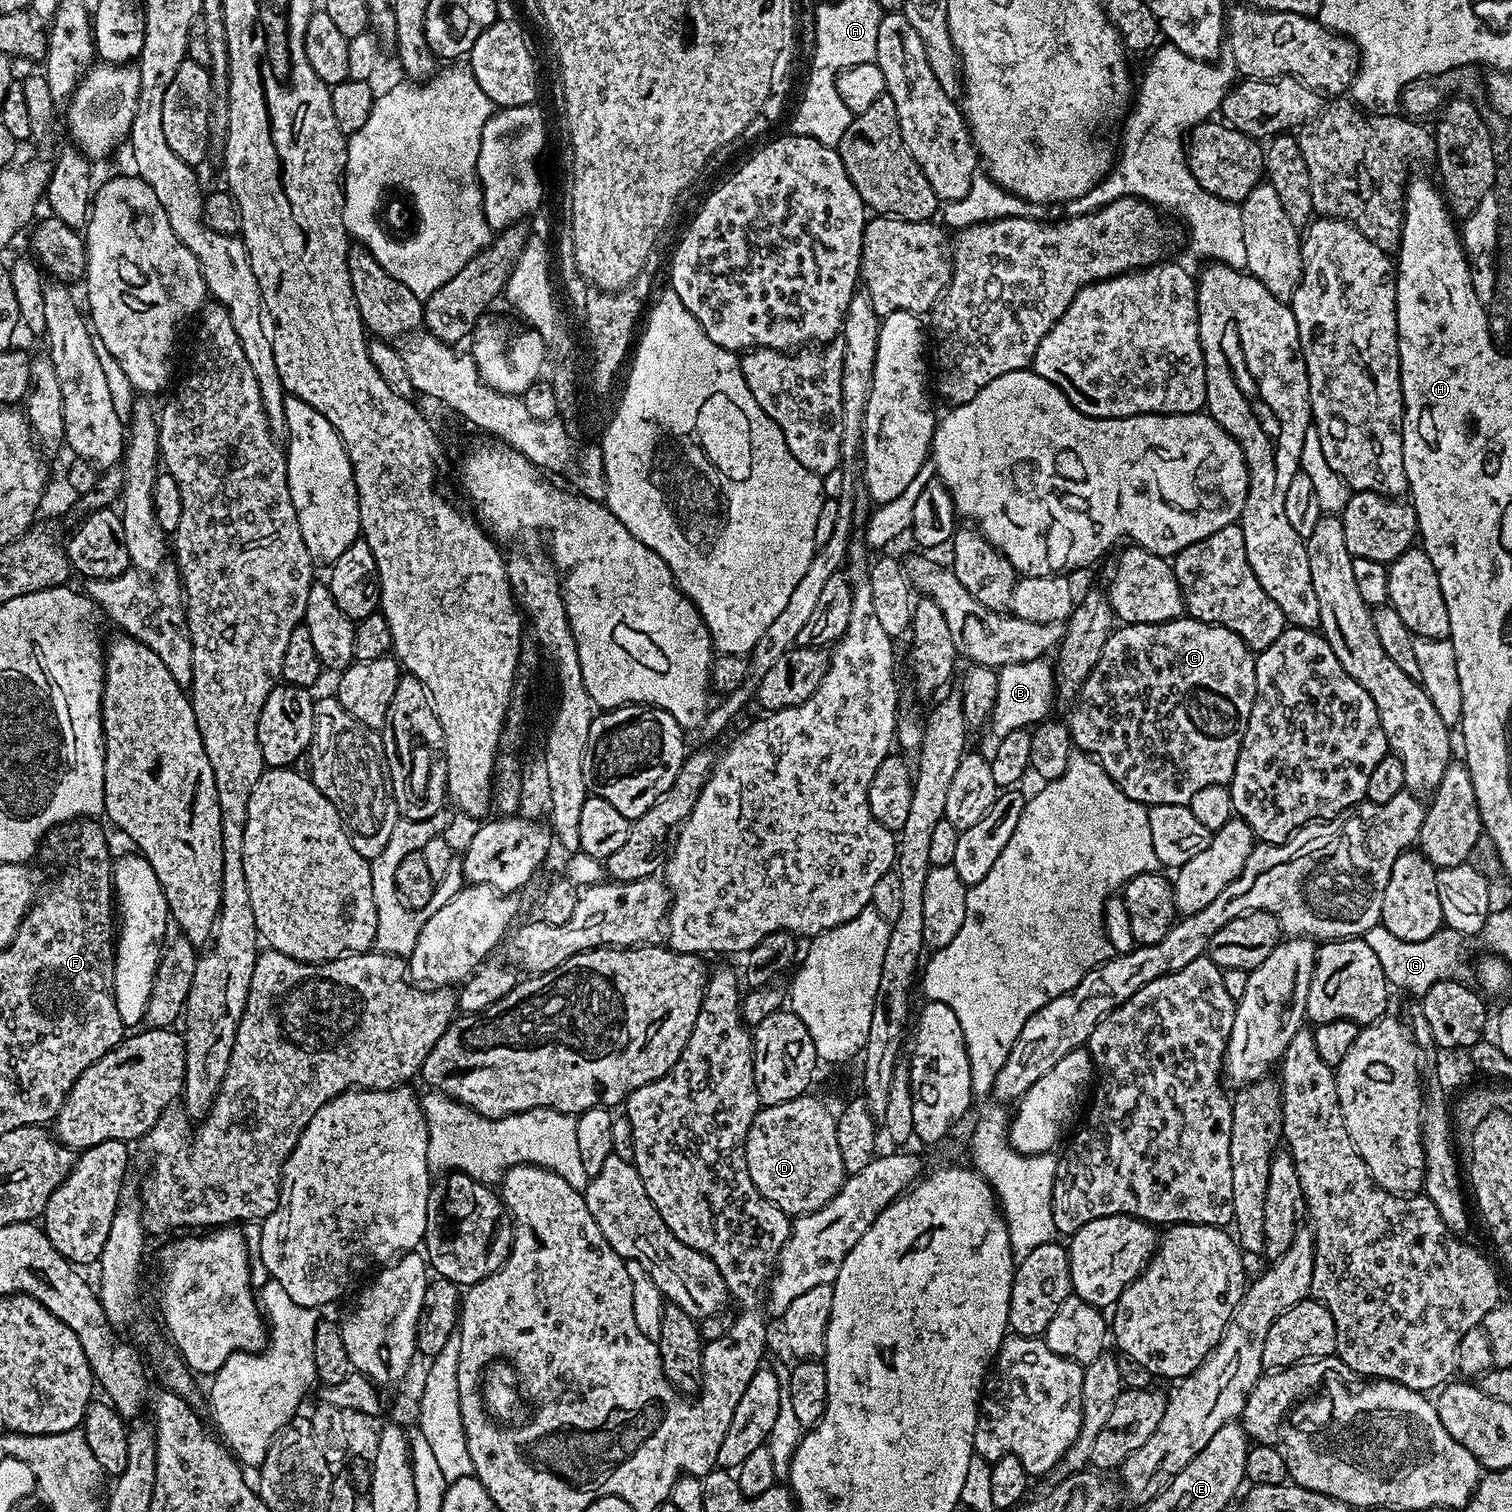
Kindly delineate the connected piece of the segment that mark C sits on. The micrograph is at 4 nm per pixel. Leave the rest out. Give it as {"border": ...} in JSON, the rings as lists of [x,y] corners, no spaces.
{"border":[[[1177,618],[1167,620],[1164,624],[1124,624],[1113,631],[1112,637],[1102,650],[1102,658],[1098,658],[1098,666],[1094,666],[1086,682],[1080,687],[1080,694],[1071,705],[1072,717],[1066,720],[1072,743],[1079,751],[1099,762],[1102,770],[1106,770],[1109,778],[1118,787],[1138,803],[1151,806],[1153,804],[1186,804],[1198,790],[1206,786],[1219,784],[1231,785],[1234,766],[1238,762],[1240,747],[1250,722],[1250,710],[1256,697],[1256,656],[1251,648],[1247,648],[1230,630],[1217,624],[1203,624],[1200,620]]]}

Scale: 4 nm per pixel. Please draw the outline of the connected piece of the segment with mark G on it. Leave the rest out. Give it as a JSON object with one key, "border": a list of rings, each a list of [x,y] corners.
{"border":[[[1382,923],[1374,925],[1370,931],[1364,933],[1363,940],[1370,950],[1374,950],[1378,962],[1382,966],[1382,974],[1386,974],[1389,985],[1393,989],[1401,988],[1404,992],[1413,992],[1416,998],[1423,998],[1426,990],[1434,986],[1434,982],[1443,980],[1467,981],[1470,976],[1470,960],[1468,964],[1468,952],[1464,949],[1465,937],[1453,928],[1441,927],[1430,938],[1422,942],[1406,942],[1394,938],[1390,930]]]}

